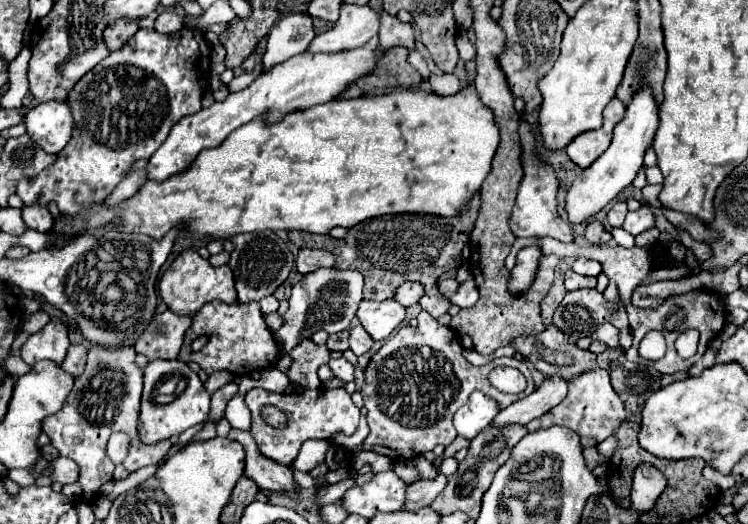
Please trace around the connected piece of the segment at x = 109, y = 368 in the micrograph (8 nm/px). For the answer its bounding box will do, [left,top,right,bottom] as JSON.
[42,346,172,504]

